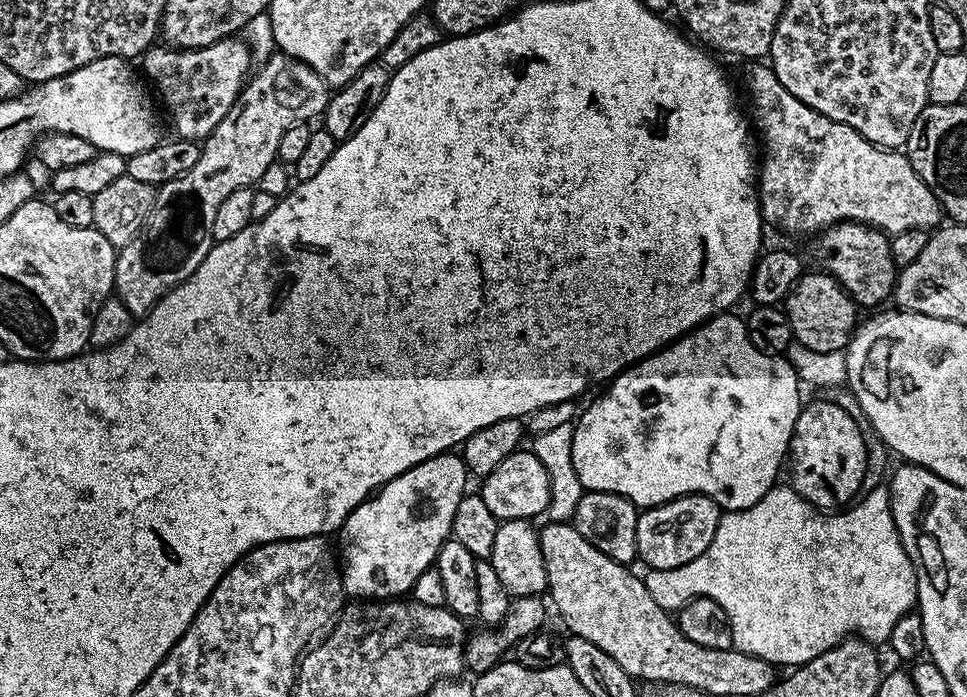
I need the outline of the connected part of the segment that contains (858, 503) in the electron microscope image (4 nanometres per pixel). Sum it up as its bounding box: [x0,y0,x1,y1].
[642,486,918,666]

